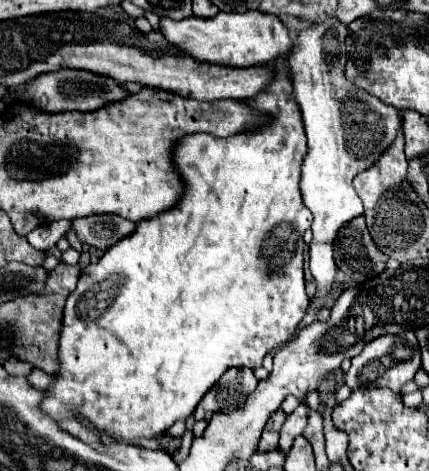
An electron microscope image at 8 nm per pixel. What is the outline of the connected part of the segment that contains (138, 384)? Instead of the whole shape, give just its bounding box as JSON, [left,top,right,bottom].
[40,59,312,451]

